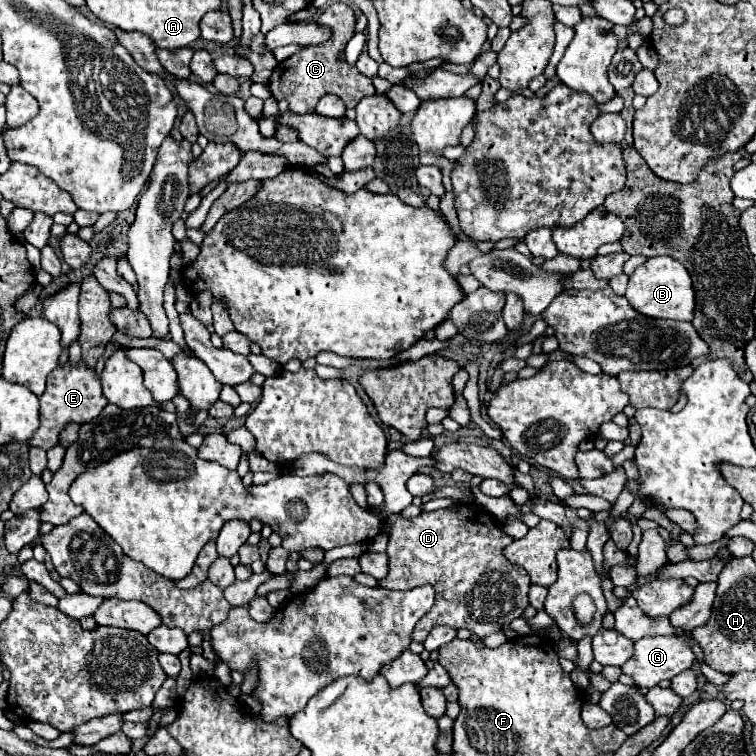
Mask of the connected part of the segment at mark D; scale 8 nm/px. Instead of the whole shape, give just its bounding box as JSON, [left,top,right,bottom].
[382,503,530,643]

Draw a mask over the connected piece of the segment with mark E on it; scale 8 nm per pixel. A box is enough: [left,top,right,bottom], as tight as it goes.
[30,363,106,449]

